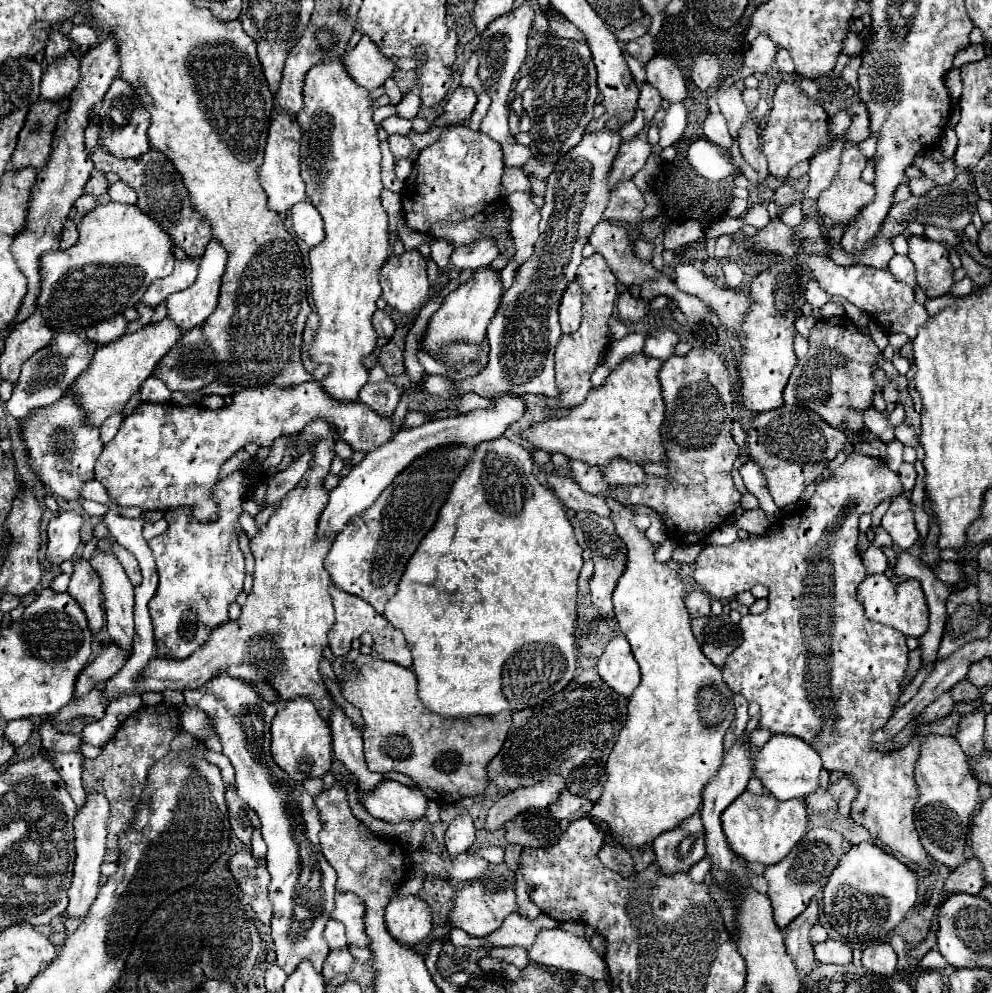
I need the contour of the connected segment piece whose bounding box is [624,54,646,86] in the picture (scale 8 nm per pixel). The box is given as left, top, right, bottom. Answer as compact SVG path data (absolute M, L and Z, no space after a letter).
M624 54L626 56L626 62L628 62L628 68L630 68L630 72L632 72L632 76L634 76L634 80L636 80L636 84L640 86L644 80L646 80L646 70L644 70L644 66L638 62L638 60L634 60L632 56L628 56L628 54Z

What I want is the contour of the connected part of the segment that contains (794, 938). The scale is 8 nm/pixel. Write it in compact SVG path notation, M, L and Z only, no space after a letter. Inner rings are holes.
M812 900L810 906L784 930L786 952L794 960L796 968L806 974L810 972L810 968L816 968L816 958L808 942L808 932L816 922L818 922L818 902Z

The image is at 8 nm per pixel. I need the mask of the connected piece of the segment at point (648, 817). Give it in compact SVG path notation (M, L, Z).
M570 462L570 470L582 490L608 500L608 506L614 512L612 520L616 532L628 546L626 574L620 576L612 600L620 632L628 638L632 646L634 658L638 660L642 670L642 680L628 702L628 720L606 762L608 780L602 788L600 802L594 806L592 818L608 822L610 832L616 840L620 840L618 844L630 852L652 844L658 834L680 826L700 806L702 788L722 764L724 734L734 720L734 700L732 692L722 680L722 672L702 654L700 644L690 630L690 616L684 606L684 584L678 572L654 560L654 544L634 526L634 512L628 510L628 506L622 506L606 496L606 490L612 486L602 480L598 468L582 462Z

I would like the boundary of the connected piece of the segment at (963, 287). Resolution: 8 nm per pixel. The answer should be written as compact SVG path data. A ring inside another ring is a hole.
M965 277L961 282L956 282L952 286L950 292L959 295L965 296L971 293L971 291L975 288L974 282L968 277Z

